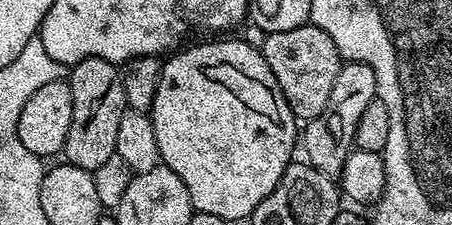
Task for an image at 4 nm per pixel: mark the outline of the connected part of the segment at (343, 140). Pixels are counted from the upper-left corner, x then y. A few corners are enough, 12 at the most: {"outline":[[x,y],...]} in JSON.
{"outline":[[342,62],[327,109],[303,127],[304,158],[340,176],[359,116],[371,65]]}

